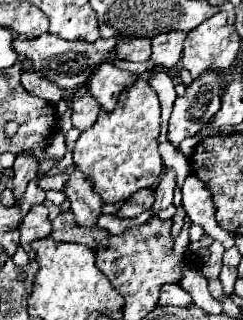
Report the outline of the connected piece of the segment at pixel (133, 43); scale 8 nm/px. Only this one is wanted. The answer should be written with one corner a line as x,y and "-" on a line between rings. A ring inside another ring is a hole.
119,38
115,56
127,62
147,62
151,56
151,42
147,38

